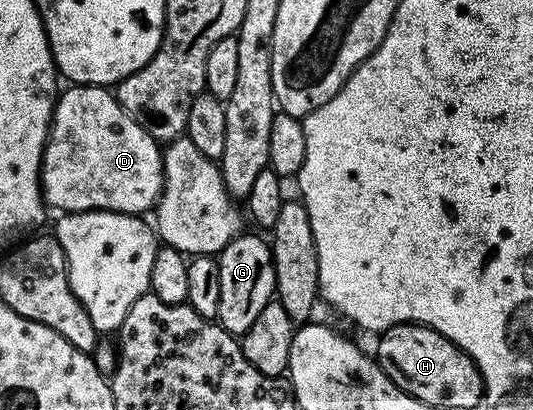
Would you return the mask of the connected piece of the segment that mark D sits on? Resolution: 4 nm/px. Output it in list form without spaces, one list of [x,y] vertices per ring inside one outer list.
[[[70,84],[57,95],[54,115],[50,121],[50,134],[46,137],[46,147],[42,153],[42,197],[47,207],[54,209],[55,206],[58,212],[110,210],[114,214],[142,216],[157,207],[163,185],[159,139],[152,137],[118,103],[113,89]]]

